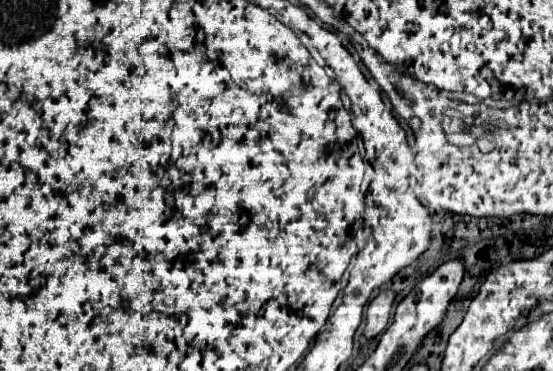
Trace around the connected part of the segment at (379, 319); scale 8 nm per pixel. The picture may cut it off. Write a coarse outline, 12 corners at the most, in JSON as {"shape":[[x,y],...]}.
{"shape":[[380,291],[366,305],[366,337],[386,329],[394,297]]}

